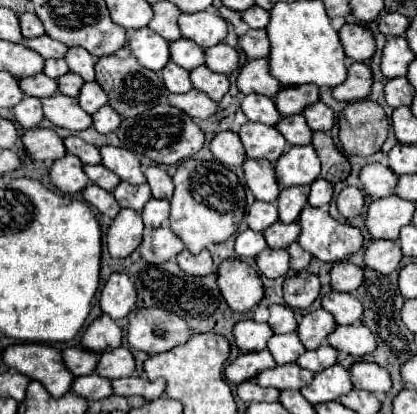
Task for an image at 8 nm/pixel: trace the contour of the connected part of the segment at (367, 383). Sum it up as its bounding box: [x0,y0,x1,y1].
[351,360,391,392]

